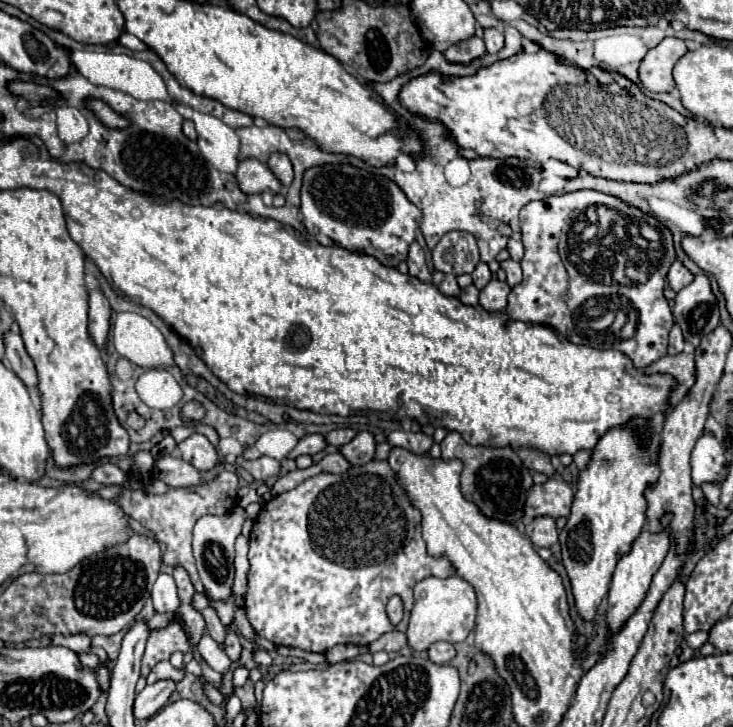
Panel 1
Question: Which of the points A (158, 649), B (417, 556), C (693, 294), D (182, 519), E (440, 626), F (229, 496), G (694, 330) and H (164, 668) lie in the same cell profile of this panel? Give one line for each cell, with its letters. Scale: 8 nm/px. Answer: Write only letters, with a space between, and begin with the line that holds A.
A
B
C G
D F
E
H

